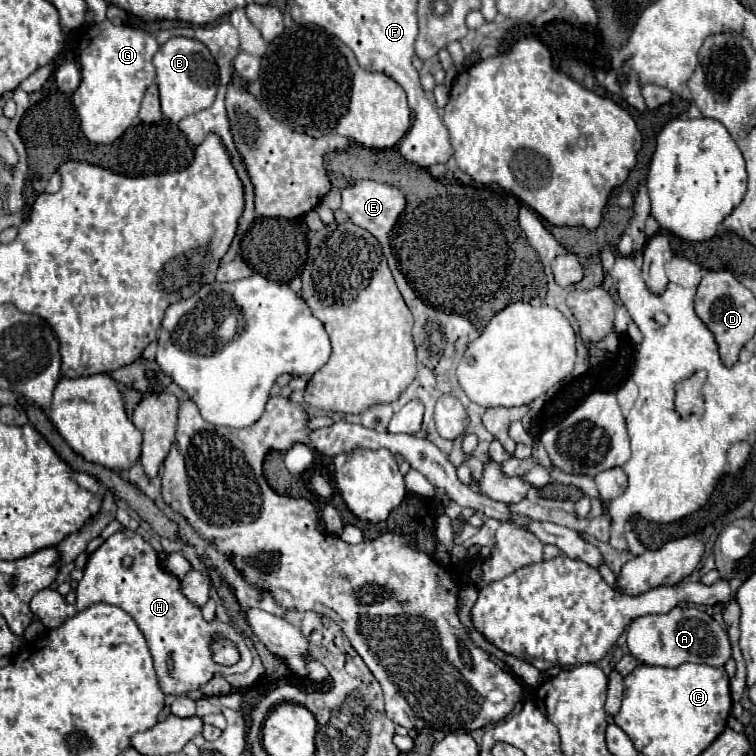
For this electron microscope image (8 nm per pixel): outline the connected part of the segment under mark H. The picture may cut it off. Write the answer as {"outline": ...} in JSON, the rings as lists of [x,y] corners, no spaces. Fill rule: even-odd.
{"outline":[[[125,528],[113,534],[111,538],[107,538],[89,556],[87,566],[83,570],[83,578],[79,580],[75,594],[77,594],[75,604],[67,604],[57,590],[45,588],[33,596],[31,612],[45,624],[45,628],[57,628],[63,624],[65,618],[97,602],[107,602],[123,608],[127,614],[133,616],[133,620],[139,624],[141,632],[145,634],[145,640],[153,654],[159,686],[165,694],[187,696],[191,692],[199,692],[201,686],[205,686],[217,674],[219,676],[243,674],[251,668],[251,652],[243,636],[237,632],[237,628],[233,624],[221,622],[219,618],[213,618],[211,622],[207,622],[201,614],[201,606],[187,600],[187,596],[181,592],[181,582],[177,580],[177,576],[173,576],[171,572],[165,572],[165,568],[157,558],[157,552],[139,532]],[[123,556],[133,556],[133,564],[129,568],[121,566]],[[215,634],[229,638],[239,648],[241,660],[235,666],[227,668],[211,660],[209,638]],[[171,654],[173,654],[173,672],[169,672],[169,666],[167,666],[167,658]]]}

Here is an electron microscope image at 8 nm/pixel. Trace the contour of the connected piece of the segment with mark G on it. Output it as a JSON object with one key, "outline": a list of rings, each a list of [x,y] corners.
{"outline":[[[111,20],[93,24],[79,46],[81,84],[73,92],[73,106],[81,120],[81,130],[89,142],[111,144],[135,120],[147,86],[155,80],[153,56],[159,44],[155,36],[133,26],[115,26]]]}

